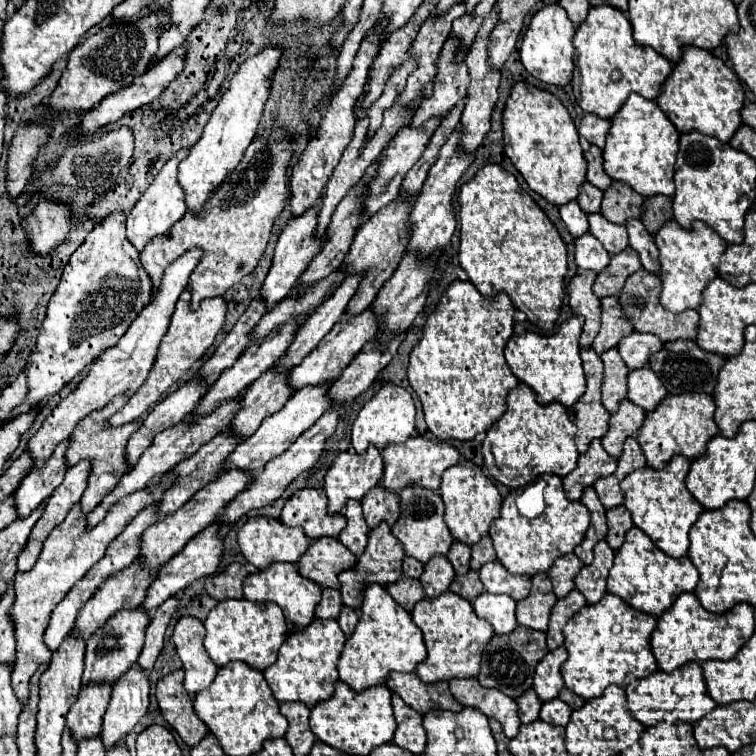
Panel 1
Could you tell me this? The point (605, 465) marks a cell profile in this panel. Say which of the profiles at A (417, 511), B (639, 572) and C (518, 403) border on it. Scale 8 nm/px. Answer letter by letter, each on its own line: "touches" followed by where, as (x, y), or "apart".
A: apart
B: apart
C: touches (573, 468)

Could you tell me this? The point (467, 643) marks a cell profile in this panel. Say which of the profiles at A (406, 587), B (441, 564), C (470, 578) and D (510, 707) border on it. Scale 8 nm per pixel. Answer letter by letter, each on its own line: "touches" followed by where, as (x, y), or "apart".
A: touches (417, 602)
B: touches (438, 595)
C: touches (461, 595)
D: touches (462, 677)

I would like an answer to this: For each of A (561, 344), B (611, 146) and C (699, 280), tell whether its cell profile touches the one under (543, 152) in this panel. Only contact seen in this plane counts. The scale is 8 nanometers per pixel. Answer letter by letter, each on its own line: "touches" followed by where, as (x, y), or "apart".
A: apart
B: apart
C: apart

